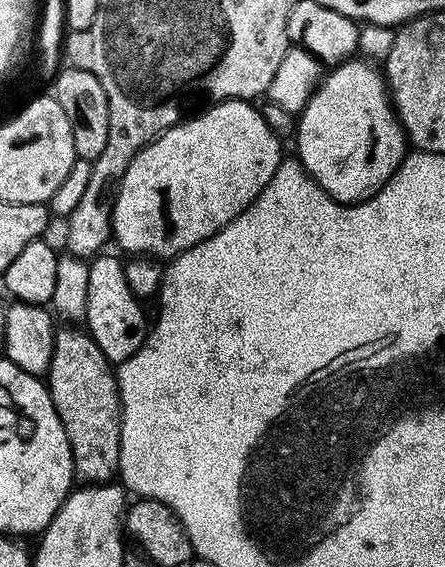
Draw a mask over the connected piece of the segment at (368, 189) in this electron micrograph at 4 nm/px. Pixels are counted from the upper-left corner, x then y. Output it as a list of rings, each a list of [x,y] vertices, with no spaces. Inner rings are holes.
[[[351,59],[342,62],[340,65],[333,66],[333,68],[327,72],[330,74],[328,74],[327,77],[325,74],[325,76],[321,78],[318,88],[315,89],[312,96],[308,99],[308,103],[303,107],[296,121],[298,157],[302,160],[303,167],[310,172],[309,176],[312,180],[315,181],[332,200],[339,201],[341,205],[359,205],[362,201],[370,201],[384,187],[384,183],[388,183],[388,179],[392,179],[392,175],[400,167],[402,160],[408,156],[406,133],[402,129],[402,124],[398,121],[398,114],[394,111],[383,74],[379,72],[379,70],[377,73],[373,68],[377,69],[366,59]]]

